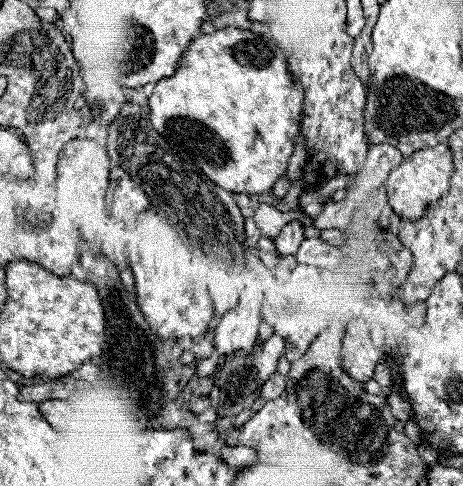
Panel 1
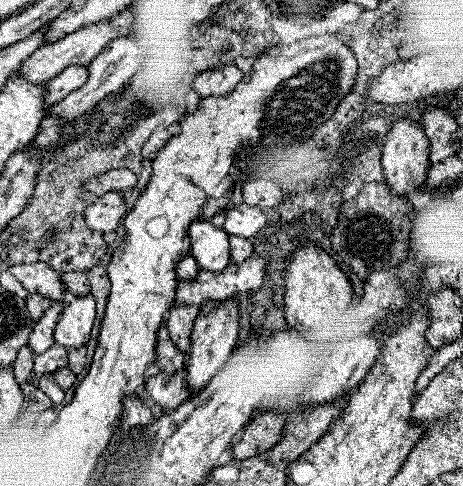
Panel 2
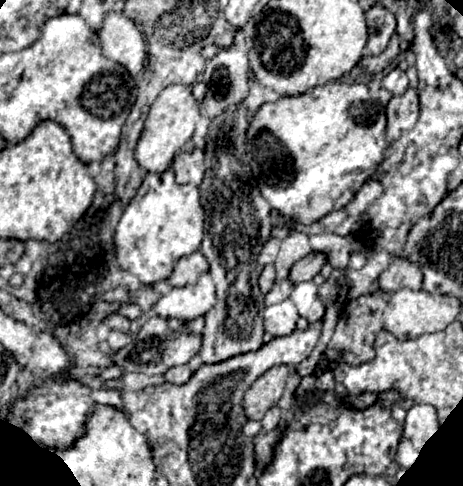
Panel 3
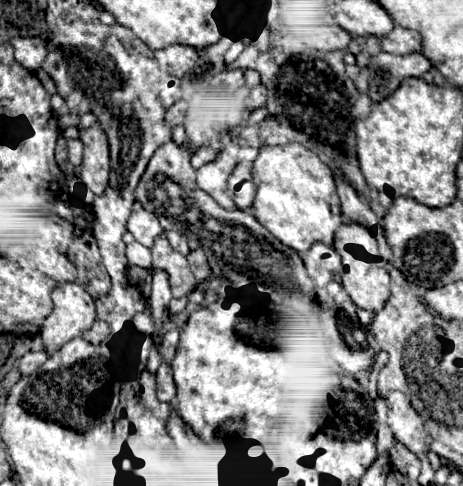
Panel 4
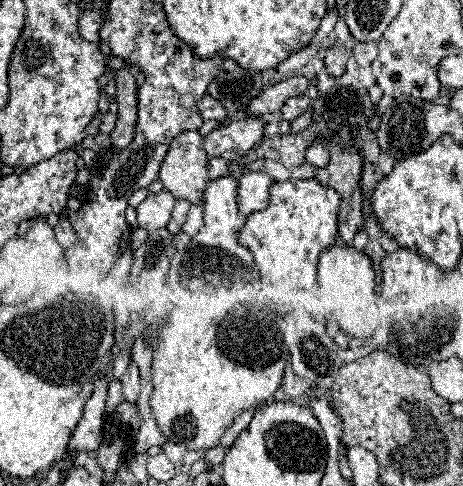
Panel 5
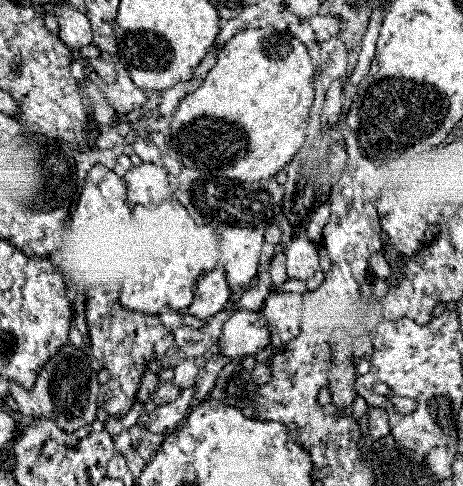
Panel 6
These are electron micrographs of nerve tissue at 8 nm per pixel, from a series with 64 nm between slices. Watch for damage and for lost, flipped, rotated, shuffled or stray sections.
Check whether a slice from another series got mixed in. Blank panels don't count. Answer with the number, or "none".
2

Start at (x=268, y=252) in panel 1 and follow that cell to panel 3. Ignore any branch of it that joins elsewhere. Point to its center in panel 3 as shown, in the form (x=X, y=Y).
(x=267, y=278)

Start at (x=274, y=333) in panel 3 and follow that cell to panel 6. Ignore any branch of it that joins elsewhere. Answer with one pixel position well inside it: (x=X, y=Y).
(x=302, y=259)

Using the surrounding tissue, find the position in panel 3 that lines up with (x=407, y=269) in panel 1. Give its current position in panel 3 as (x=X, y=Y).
(x=370, y=361)

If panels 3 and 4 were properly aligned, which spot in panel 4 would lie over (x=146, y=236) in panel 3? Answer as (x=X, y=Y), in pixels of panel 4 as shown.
(x=298, y=178)

